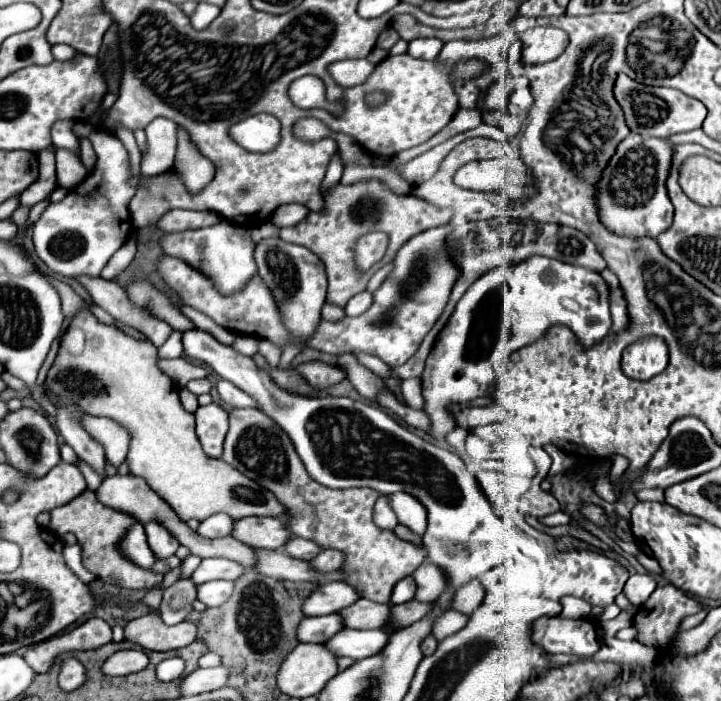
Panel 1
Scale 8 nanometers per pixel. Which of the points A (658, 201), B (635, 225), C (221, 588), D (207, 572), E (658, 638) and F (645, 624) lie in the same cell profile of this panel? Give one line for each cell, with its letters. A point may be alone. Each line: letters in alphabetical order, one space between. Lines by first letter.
A B
C
D
E F

